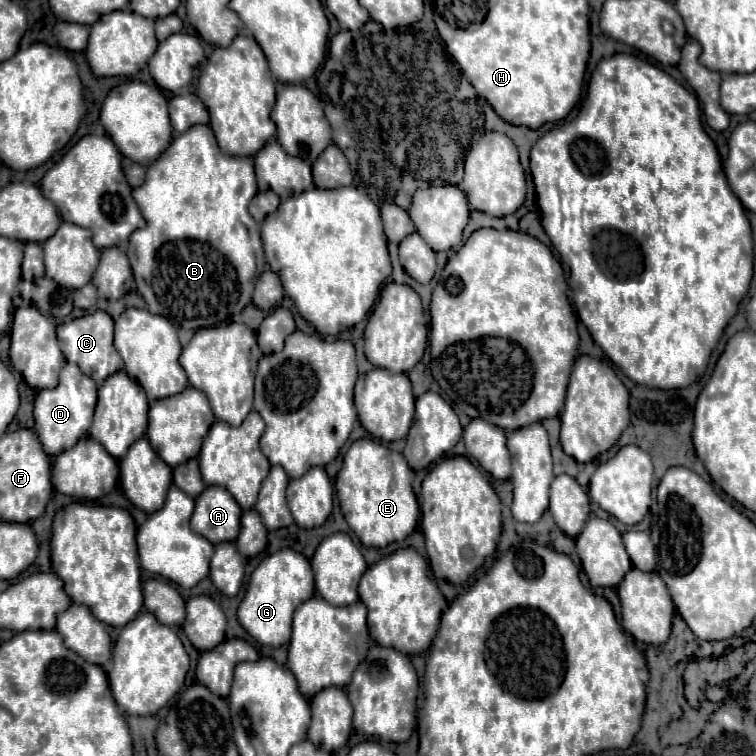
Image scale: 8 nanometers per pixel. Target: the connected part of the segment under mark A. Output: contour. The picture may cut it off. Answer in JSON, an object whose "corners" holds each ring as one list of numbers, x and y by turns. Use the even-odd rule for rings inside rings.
{"corners":[[206,487,196,497,190,527,214,545,222,541,236,541,240,515,240,505,232,499,232,495,228,495,228,491,224,491,224,487]]}

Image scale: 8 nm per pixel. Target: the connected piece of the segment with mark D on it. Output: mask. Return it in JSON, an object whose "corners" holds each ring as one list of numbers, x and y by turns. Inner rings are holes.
{"corners":[[66,363,60,371,60,383,54,389,40,389,34,403,34,433,38,435,44,451,52,457,72,447,80,435,88,435,92,425,92,411,96,407,96,383,84,375,76,363]]}

